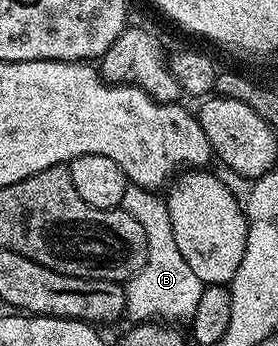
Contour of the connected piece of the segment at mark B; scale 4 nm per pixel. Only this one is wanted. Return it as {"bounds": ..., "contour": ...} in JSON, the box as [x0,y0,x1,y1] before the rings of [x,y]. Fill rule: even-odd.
{"bounds":[120,183,205,323],"contour":[[[130,183],[120,205],[141,224],[147,243],[147,263],[142,267],[142,271],[129,278],[125,284],[125,312],[127,318],[131,318],[134,323],[146,323],[155,319],[189,320],[198,307],[199,296],[205,286],[178,251],[173,228],[170,226],[167,204],[157,197],[159,196],[153,190]]]}

